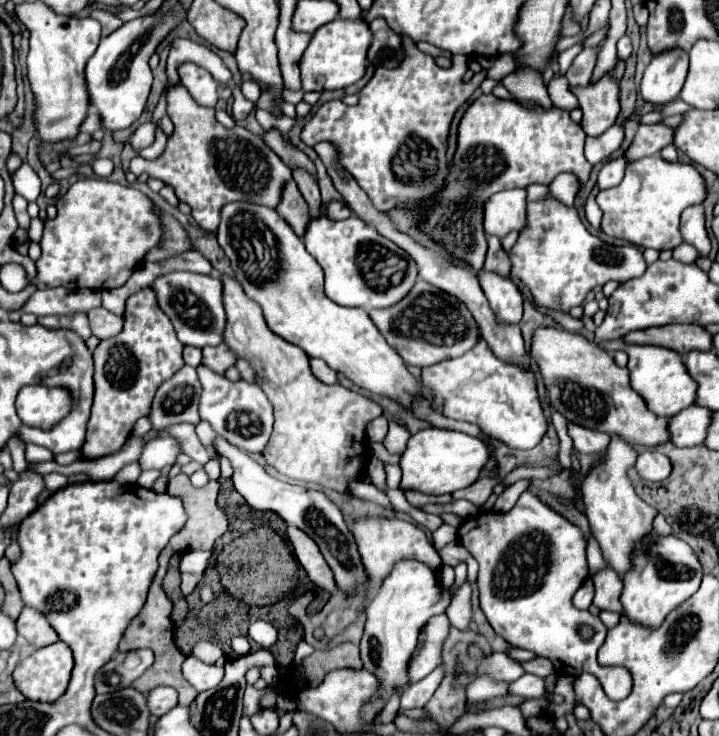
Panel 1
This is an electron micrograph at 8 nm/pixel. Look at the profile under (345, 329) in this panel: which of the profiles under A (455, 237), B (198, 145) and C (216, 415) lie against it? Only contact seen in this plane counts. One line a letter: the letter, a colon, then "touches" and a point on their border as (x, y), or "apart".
A: apart
B: touches (238, 201)
C: apart

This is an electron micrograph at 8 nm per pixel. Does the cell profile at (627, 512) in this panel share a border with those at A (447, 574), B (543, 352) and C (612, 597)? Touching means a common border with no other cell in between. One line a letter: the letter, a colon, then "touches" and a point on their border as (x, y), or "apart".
A: apart
B: touches (625, 439)
C: touches (615, 571)

